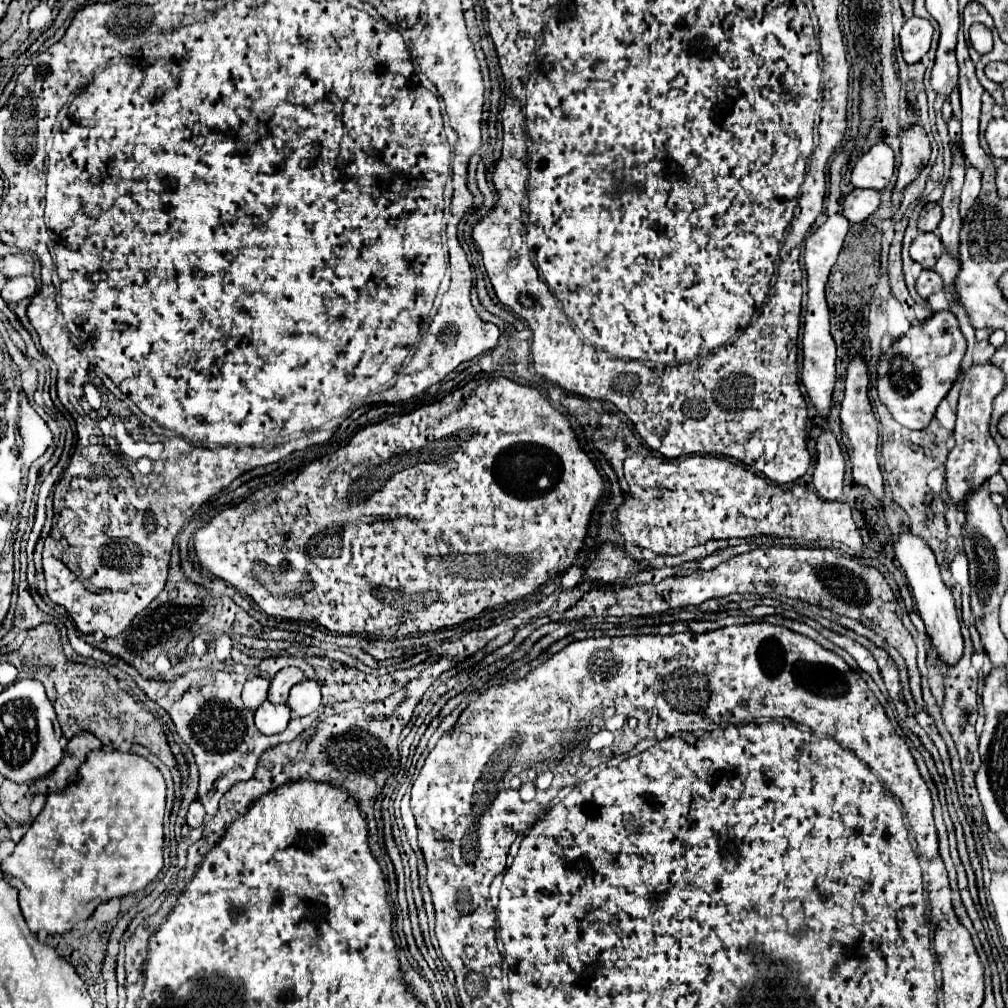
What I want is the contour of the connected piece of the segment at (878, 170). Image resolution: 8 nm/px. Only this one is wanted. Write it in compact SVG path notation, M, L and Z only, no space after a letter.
M878 142L858 158L852 168L850 180L856 188L882 190L894 174L894 152L888 144Z

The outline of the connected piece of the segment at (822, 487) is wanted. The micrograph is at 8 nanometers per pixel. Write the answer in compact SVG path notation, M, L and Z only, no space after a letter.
M826 430L818 438L818 458L814 470L814 486L816 492L824 500L838 500L844 488L844 474L846 474L846 460L840 450L836 436Z

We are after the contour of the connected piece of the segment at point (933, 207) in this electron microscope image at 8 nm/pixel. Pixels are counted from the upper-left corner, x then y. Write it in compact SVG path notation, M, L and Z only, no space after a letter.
M928 202L924 204L920 218L918 218L918 230L920 232L934 232L938 228L942 220L942 212L940 212L940 204L936 202Z

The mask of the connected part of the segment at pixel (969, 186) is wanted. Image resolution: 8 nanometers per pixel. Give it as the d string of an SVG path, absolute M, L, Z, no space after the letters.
M968 168L966 170L966 180L964 180L964 186L962 186L962 194L960 194L960 216L964 218L968 208L974 204L974 200L978 198L978 192L980 192L980 184L982 184L982 176L980 176L980 170L976 168Z

